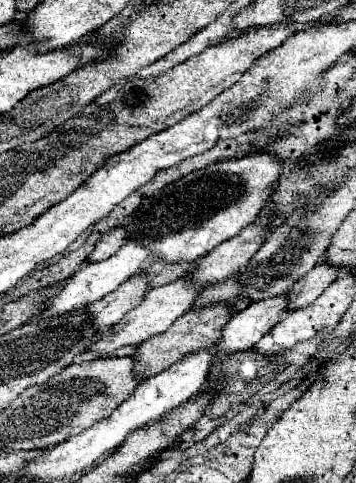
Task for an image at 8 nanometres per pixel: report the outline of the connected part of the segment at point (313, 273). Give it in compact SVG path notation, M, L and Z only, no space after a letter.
M328 262L316 264L288 292L290 310L298 310L298 308L304 308L306 304L312 304L312 300L316 300L328 288L328 284L338 278L338 272L340 272L340 268L338 266L330 266Z

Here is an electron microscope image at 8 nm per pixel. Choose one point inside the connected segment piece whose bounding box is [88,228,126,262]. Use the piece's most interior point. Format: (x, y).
(109, 243)

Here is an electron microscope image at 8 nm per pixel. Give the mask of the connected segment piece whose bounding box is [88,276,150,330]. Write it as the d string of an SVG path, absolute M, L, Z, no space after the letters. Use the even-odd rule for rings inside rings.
M132 276L122 286L118 286L118 290L90 304L88 314L92 316L92 324L96 326L96 330L118 324L126 312L130 312L144 300L148 290L148 276Z

